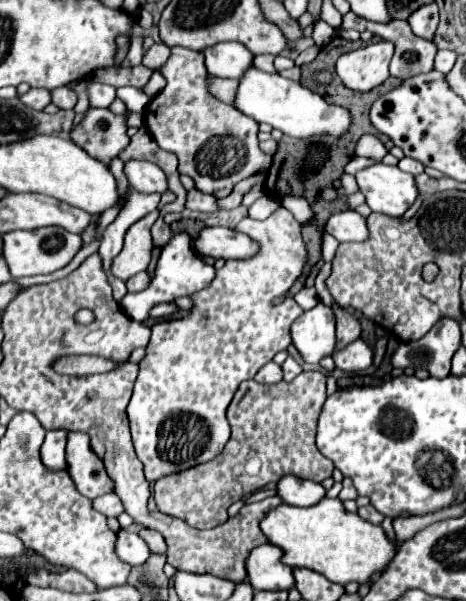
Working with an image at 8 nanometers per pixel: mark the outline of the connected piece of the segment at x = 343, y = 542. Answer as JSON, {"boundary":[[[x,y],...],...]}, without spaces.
{"boundary":[[[326,497],[324,501],[320,501],[320,505],[312,505],[312,507],[292,507],[284,503],[272,509],[272,513],[264,517],[260,527],[272,545],[278,545],[280,549],[284,549],[284,563],[288,563],[290,567],[312,569],[324,575],[328,581],[340,583],[340,585],[348,585],[352,581],[356,581],[358,585],[370,583],[372,575],[386,571],[388,563],[396,557],[396,541],[392,541],[380,525],[374,525],[362,519],[358,513],[348,513],[340,499]]]}

